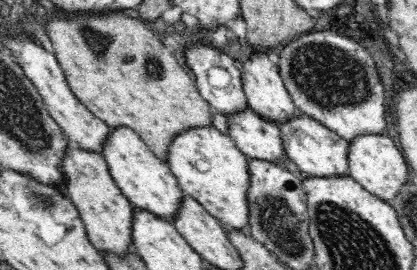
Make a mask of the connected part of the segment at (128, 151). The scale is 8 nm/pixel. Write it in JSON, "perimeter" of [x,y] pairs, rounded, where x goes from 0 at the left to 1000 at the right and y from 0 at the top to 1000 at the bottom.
{"perimeter":[[[307,467],[264,478],[247,526],[247,581],[273,678],[319,767],[355,778],[376,804],[415,822],[420,785],[434,767],[441,711],[398,600],[384,593],[355,537],[341,526],[326,485]]]}

